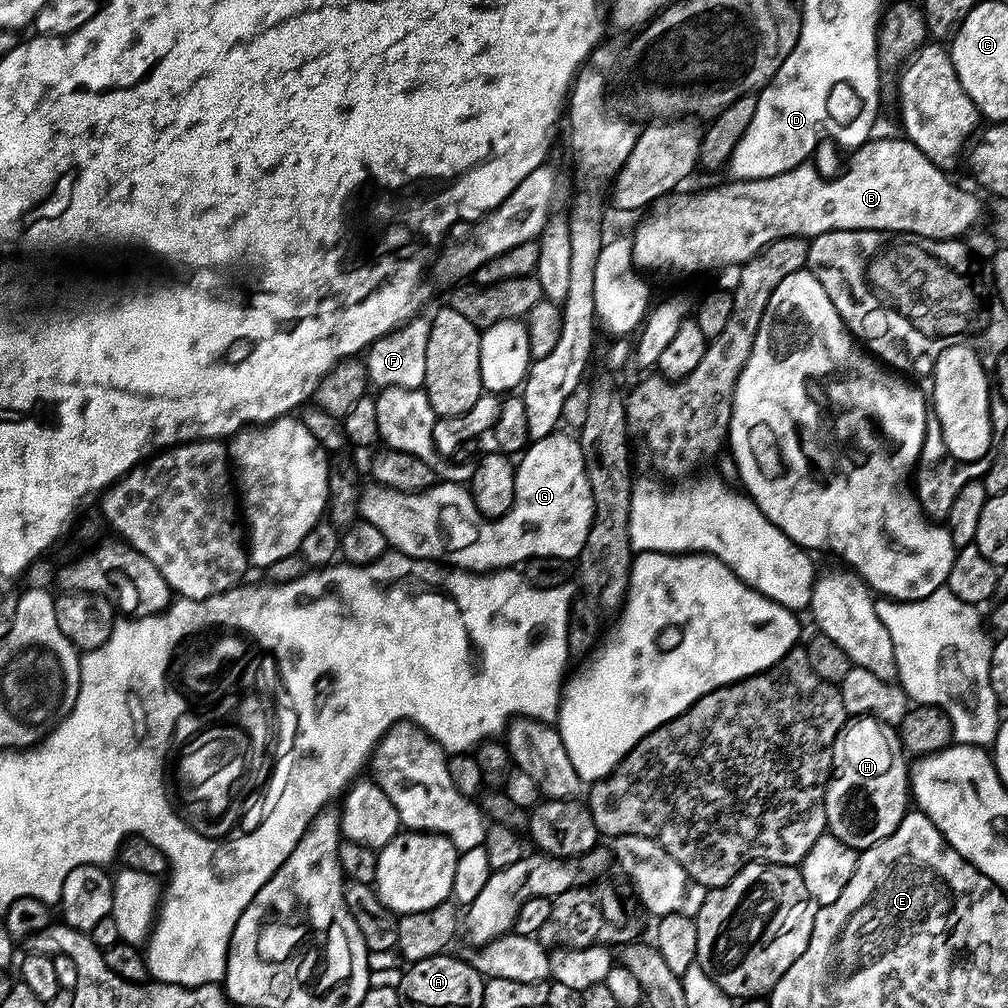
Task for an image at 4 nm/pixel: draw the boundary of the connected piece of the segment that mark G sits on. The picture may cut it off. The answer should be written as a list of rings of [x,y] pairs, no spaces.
[[[557,430],[541,440],[533,440],[524,449],[516,464],[514,502],[505,516],[476,520],[464,516],[463,510],[456,508],[457,485],[447,482],[437,482],[424,492],[398,492],[393,488],[371,487],[364,488],[360,493],[359,515],[366,522],[378,526],[395,551],[404,556],[413,556],[416,560],[439,562],[477,574],[516,568],[539,556],[575,561],[595,518],[594,495],[591,494],[586,464],[583,462],[582,446],[575,435],[567,436],[563,430]]]

